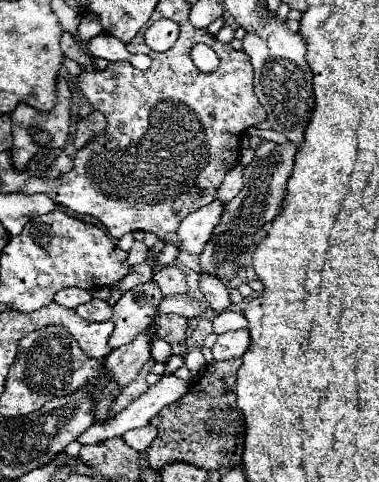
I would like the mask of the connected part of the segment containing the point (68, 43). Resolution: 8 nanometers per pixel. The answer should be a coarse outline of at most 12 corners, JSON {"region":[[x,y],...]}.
{"region":[[63,34],[61,48],[65,56],[97,70],[93,60],[77,46],[69,34]]}

